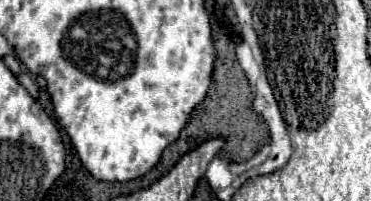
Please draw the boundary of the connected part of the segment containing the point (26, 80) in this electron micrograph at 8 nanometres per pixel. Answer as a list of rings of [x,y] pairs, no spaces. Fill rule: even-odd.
[[[21,73],[17,79],[19,79],[19,83],[31,93],[33,99],[39,99],[39,87],[35,85],[35,77],[33,77],[31,73]]]

